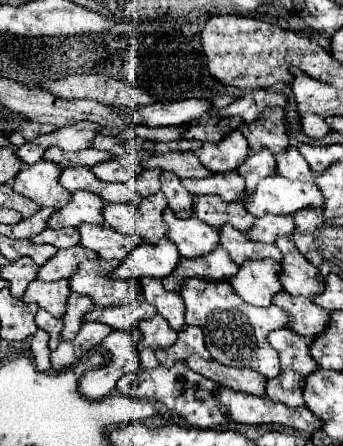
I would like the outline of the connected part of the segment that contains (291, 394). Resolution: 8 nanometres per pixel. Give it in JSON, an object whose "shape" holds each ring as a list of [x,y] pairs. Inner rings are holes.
{"shape":[[[283,328],[283,330],[275,330],[269,334],[269,344],[279,352],[281,356],[281,376],[277,378],[271,378],[267,382],[267,398],[275,400],[275,402],[281,402],[289,408],[301,408],[305,406],[305,400],[303,400],[303,386],[305,386],[305,378],[313,372],[319,370],[319,364],[313,360],[313,356],[309,354],[309,346],[313,344],[313,338],[309,336],[301,336],[289,328]]]}

